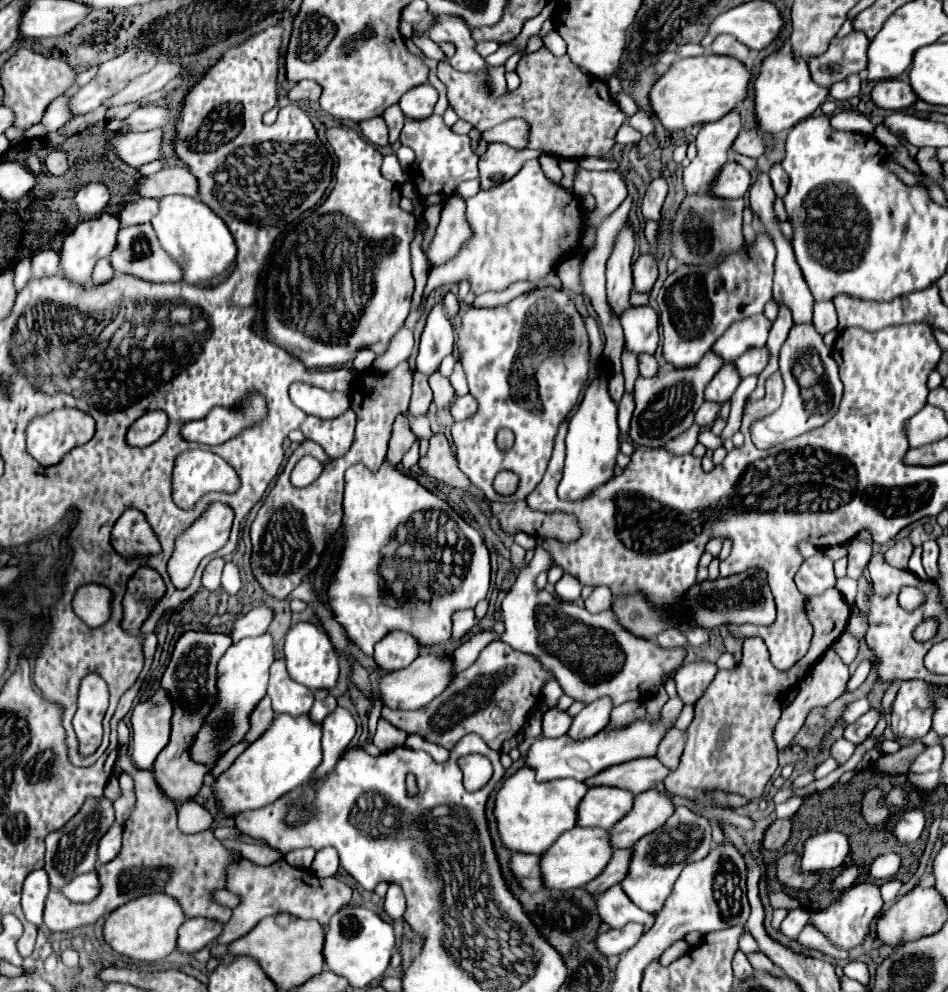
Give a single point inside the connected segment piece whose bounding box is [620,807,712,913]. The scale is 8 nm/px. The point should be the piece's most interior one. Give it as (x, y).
(657, 859)

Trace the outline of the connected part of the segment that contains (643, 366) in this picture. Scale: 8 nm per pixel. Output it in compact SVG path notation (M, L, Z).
M640 355L638 363L642 377L654 377L658 373L658 361L652 355Z

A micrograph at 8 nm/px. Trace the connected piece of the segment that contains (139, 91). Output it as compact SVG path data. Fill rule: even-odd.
M158 63L152 71L132 79L116 95L104 99L102 105L104 107L116 107L116 105L126 105L126 103L140 101L142 97L148 97L150 93L160 91L168 81L172 81L176 77L176 73L180 73L180 65L178 63Z

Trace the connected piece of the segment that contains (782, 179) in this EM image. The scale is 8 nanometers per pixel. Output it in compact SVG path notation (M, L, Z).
M774 163L768 171L768 177L772 181L772 189L778 197L784 197L784 193L788 191L788 175L782 169L782 163Z

